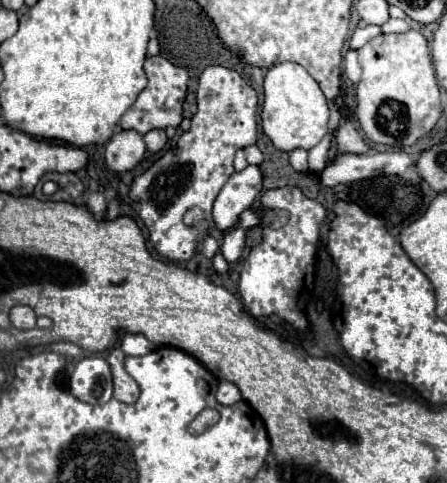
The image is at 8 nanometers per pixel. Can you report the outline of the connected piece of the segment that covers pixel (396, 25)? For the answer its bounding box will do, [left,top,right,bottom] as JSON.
[381,19,411,33]

